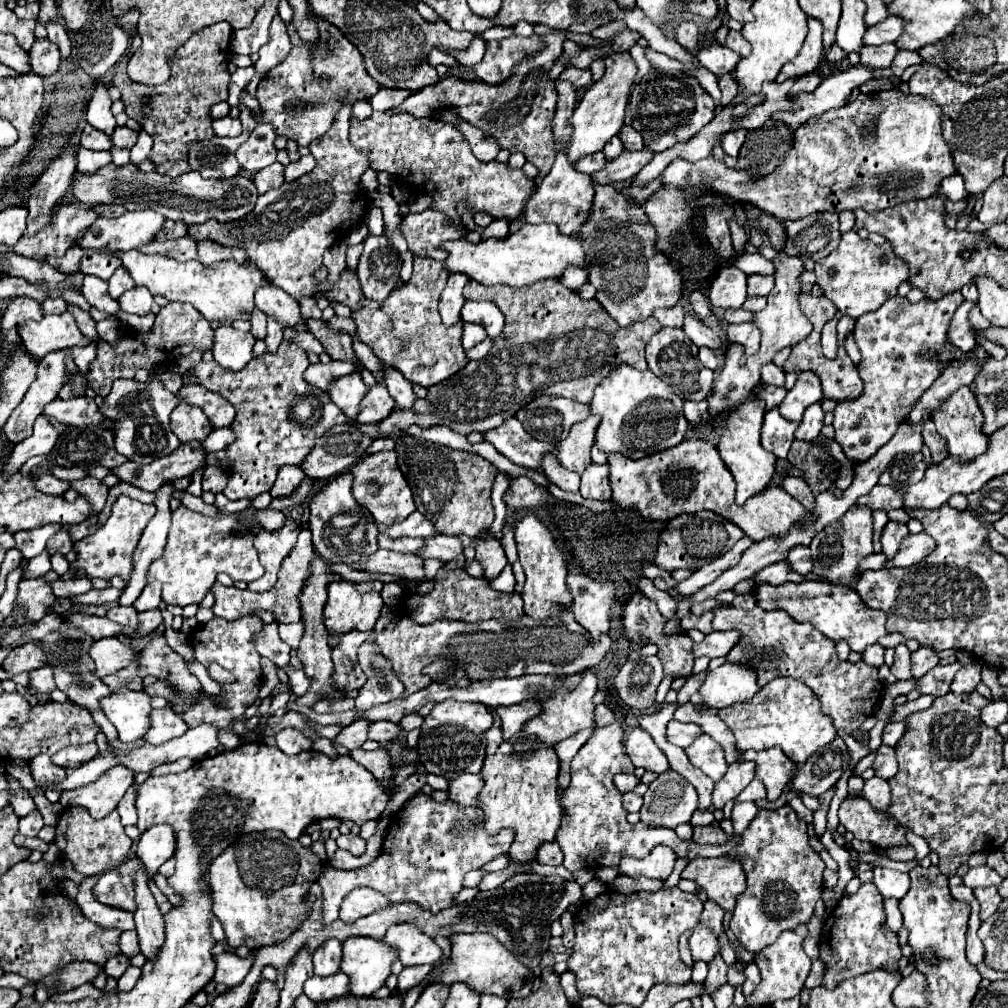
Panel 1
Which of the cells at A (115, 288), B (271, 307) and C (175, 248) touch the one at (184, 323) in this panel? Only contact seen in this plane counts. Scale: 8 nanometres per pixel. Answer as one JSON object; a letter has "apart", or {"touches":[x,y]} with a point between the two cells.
{"A":"apart","B":"apart","C":"apart"}

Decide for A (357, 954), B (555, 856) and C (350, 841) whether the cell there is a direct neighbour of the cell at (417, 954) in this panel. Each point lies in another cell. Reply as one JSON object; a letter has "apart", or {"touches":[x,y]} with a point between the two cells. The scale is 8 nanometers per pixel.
{"A":{"touches":[391,947]},"B":"apart","C":"apart"}

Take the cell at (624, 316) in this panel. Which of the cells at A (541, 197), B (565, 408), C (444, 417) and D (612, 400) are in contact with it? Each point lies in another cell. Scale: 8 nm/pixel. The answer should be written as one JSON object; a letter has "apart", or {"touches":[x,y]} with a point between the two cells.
{"A":{"touches":[590,209]},"B":"apart","C":{"touches":[615,320]},"D":"apart"}

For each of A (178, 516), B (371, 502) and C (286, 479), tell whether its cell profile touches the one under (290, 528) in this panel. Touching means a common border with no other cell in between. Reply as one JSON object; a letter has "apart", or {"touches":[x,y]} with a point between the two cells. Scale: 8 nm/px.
{"A":{"touches":[257,557]},"B":"apart","C":"apart"}

